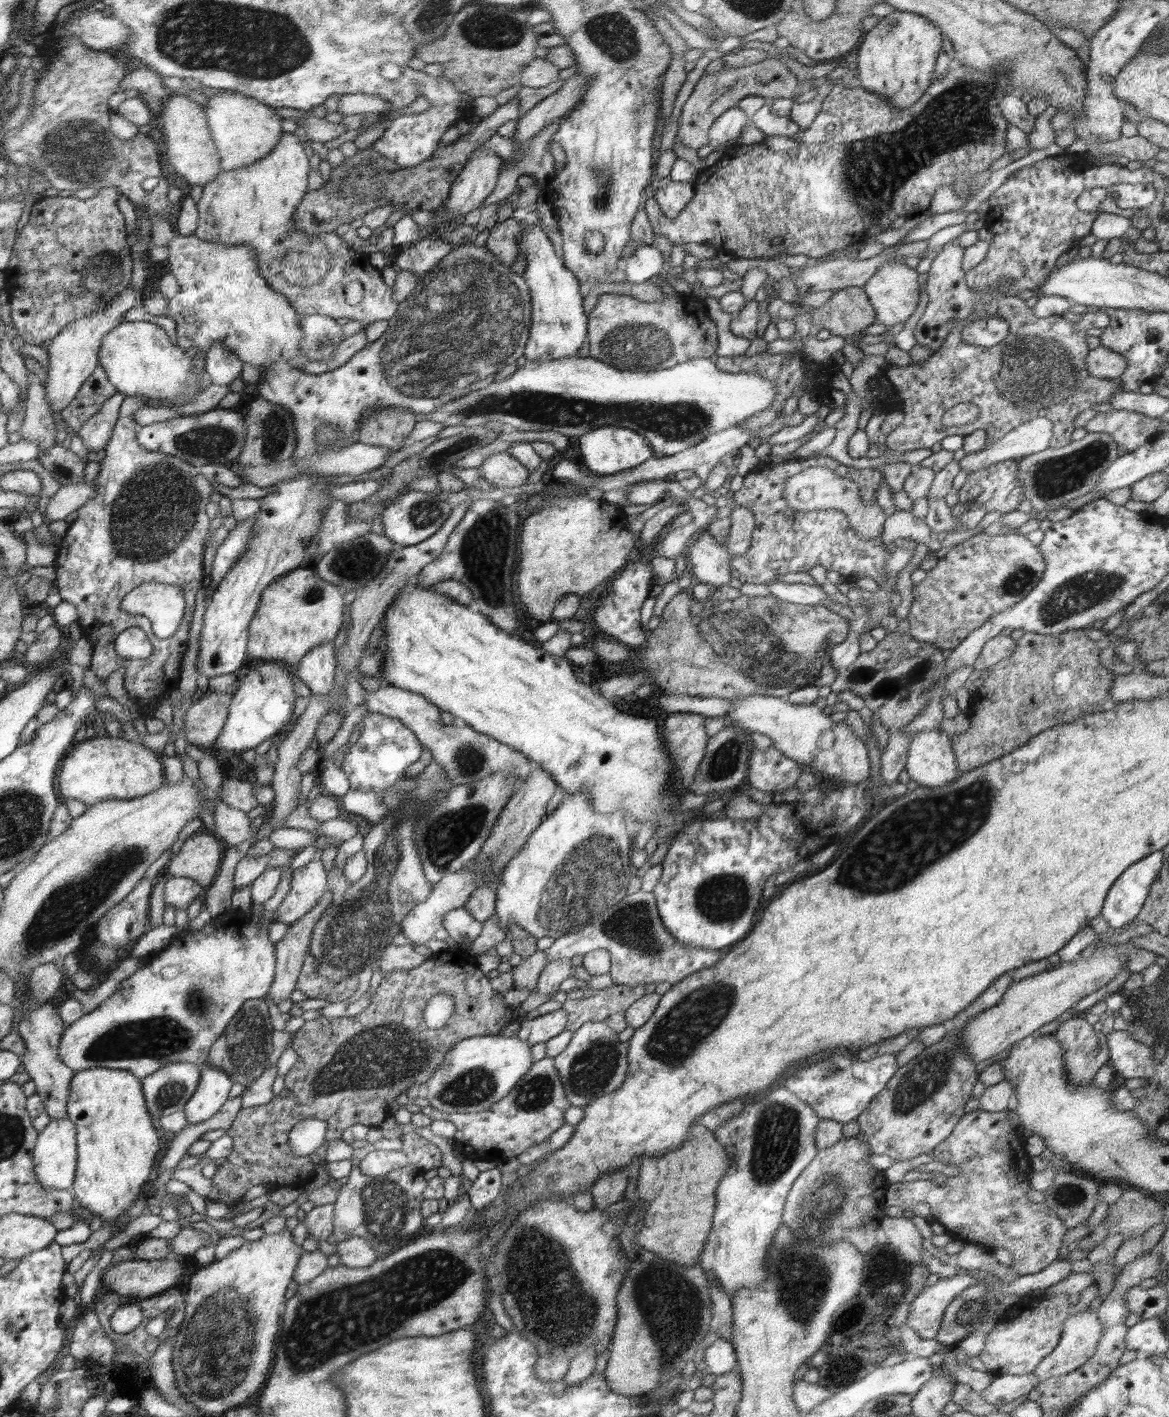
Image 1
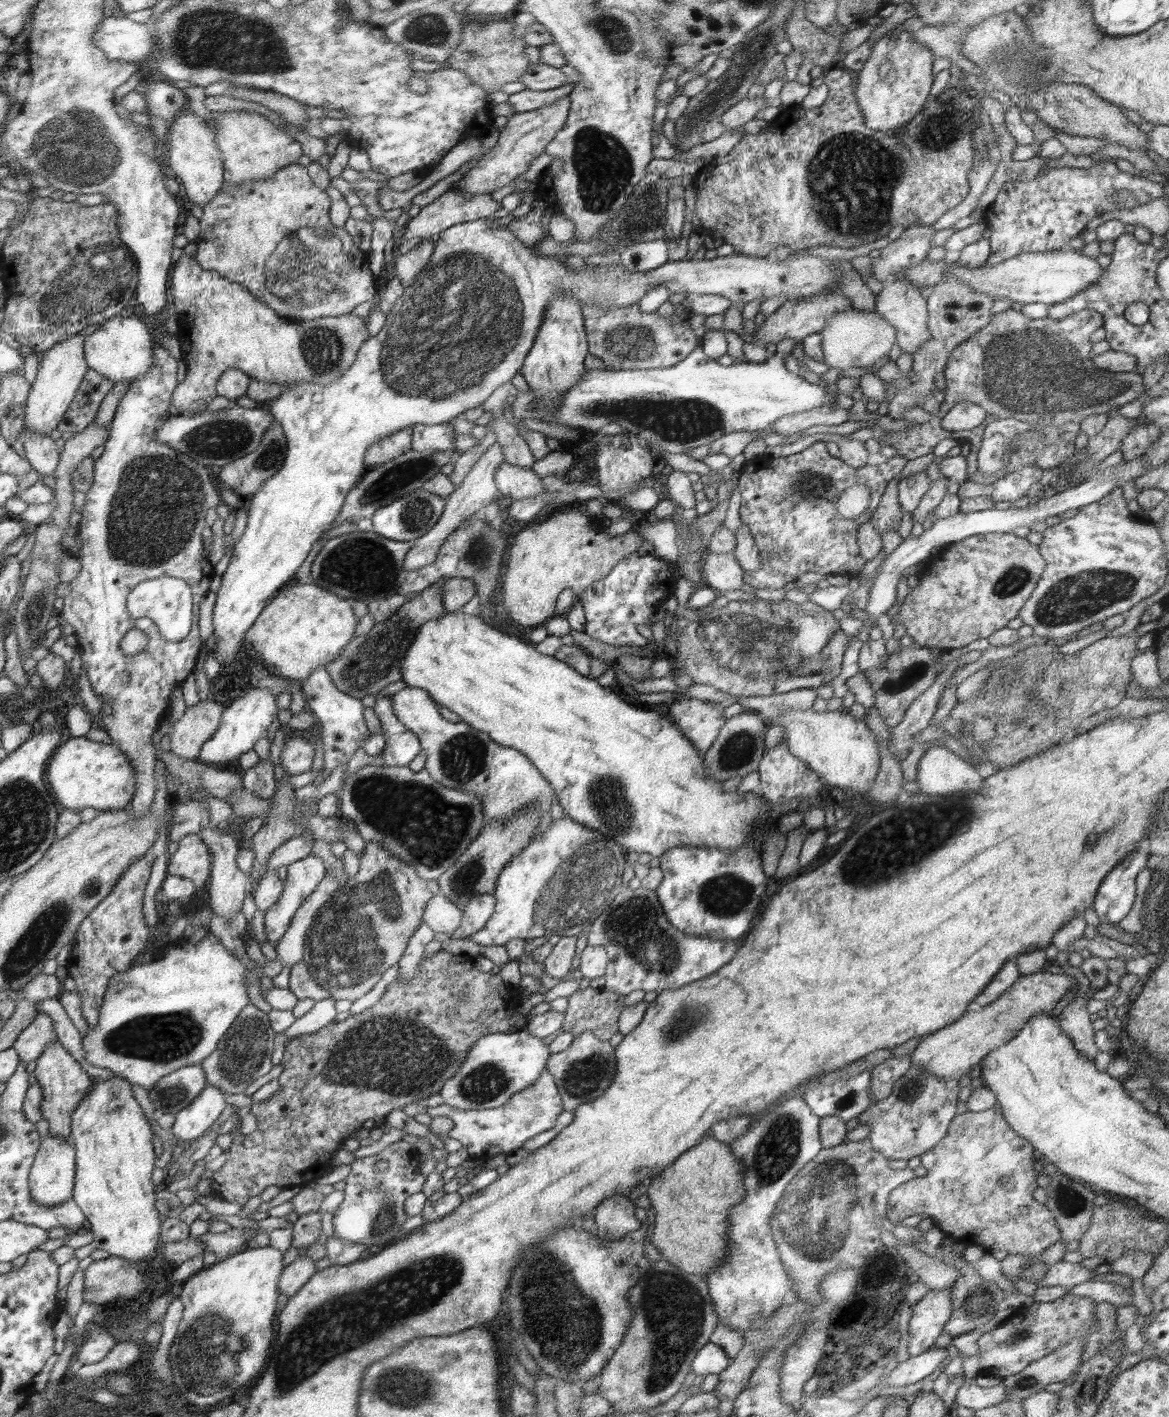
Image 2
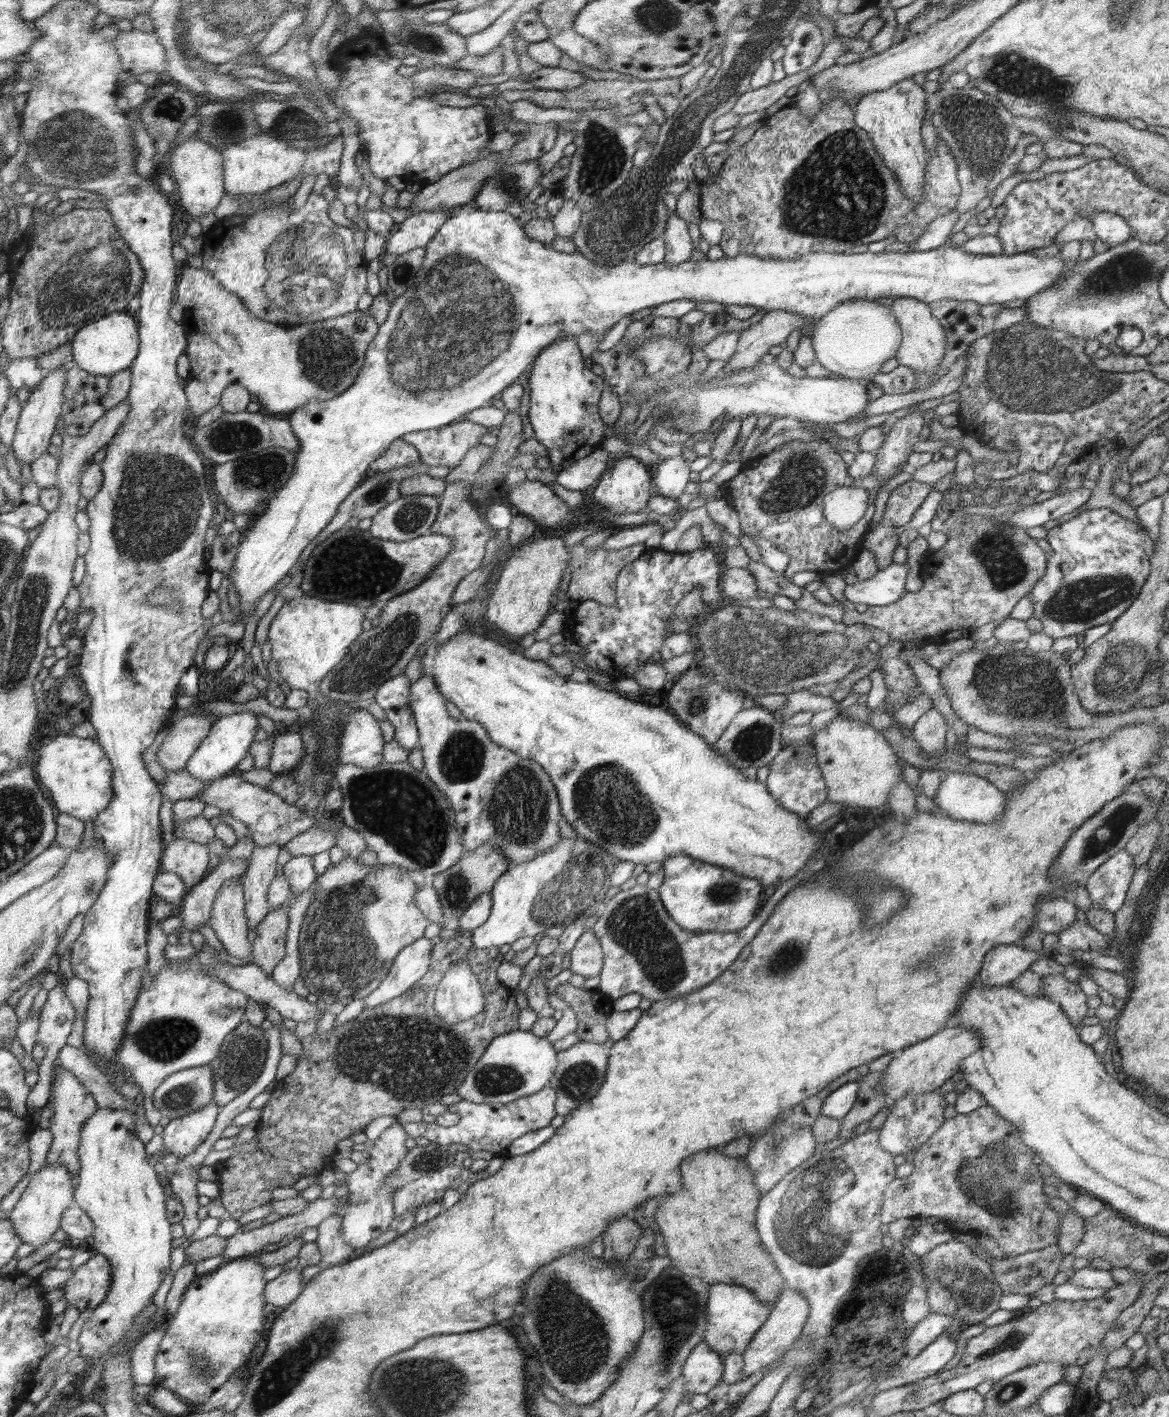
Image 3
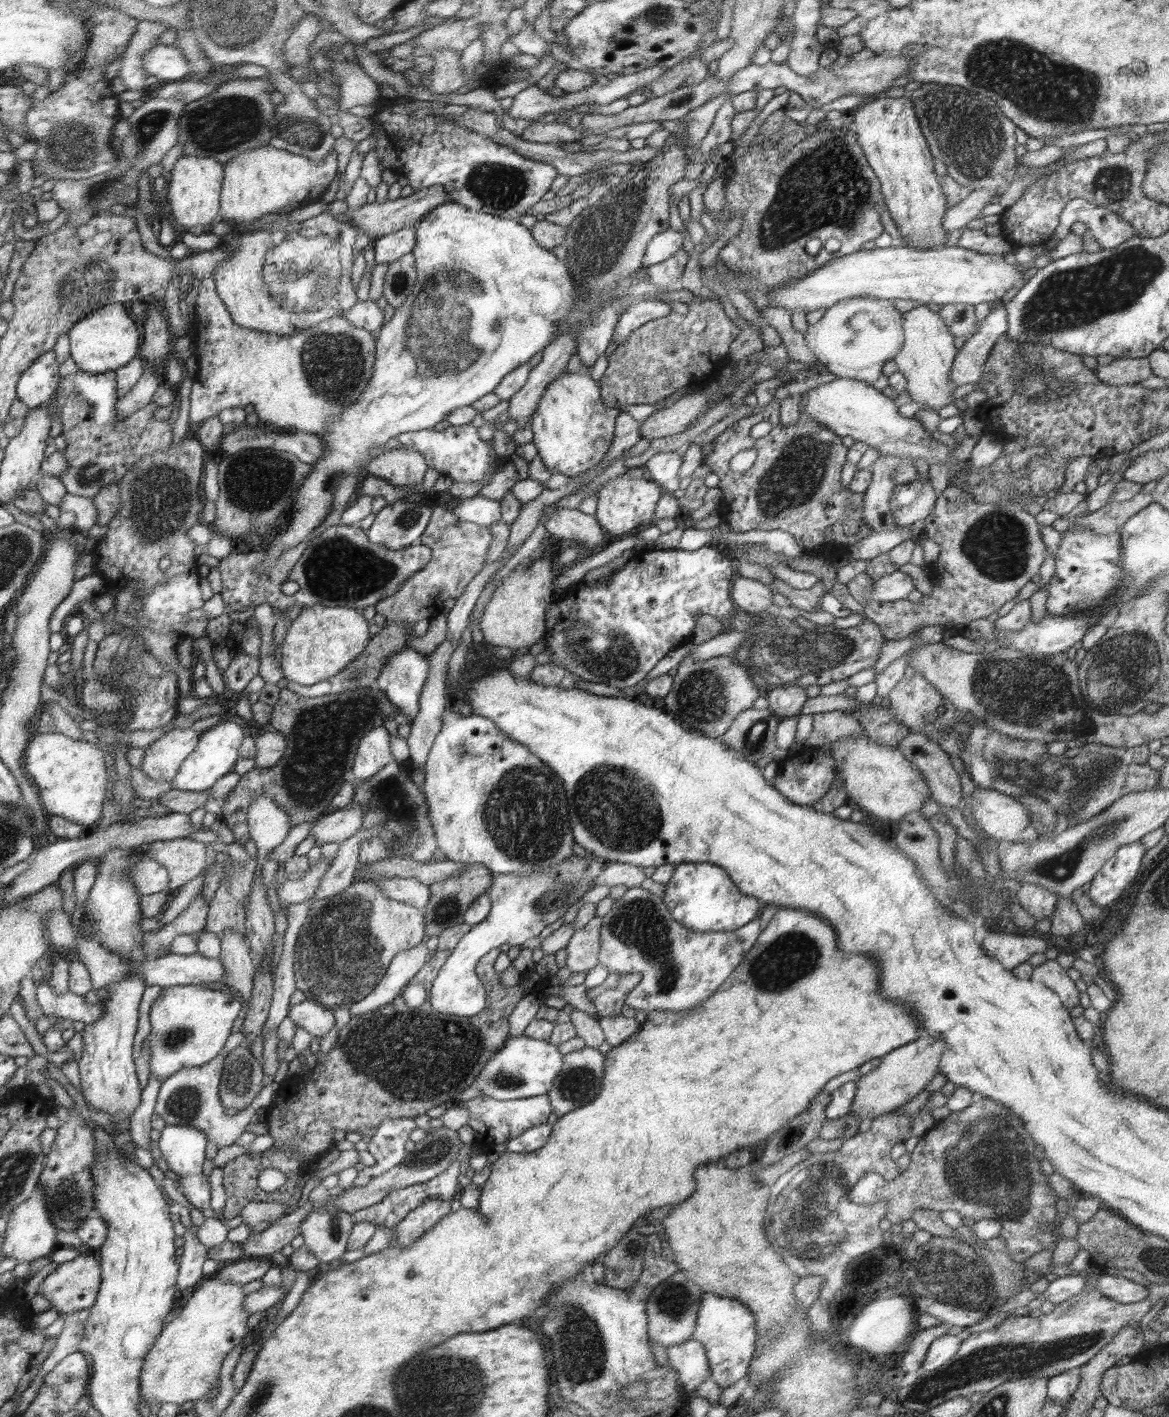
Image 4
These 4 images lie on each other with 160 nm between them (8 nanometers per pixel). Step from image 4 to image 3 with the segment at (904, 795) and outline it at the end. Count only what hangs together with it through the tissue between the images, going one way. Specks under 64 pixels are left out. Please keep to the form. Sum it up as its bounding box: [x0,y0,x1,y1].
[808,715,903,808]

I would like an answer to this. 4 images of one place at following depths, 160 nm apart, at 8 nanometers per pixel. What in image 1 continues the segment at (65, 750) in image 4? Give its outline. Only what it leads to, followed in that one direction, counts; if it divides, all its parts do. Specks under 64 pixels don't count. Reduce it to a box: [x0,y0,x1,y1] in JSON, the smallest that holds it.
[58,737,166,806]

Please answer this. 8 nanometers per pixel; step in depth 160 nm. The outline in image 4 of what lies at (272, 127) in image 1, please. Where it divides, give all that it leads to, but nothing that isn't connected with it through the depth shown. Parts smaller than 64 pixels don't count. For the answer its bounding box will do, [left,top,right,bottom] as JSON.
[220,144,338,228]

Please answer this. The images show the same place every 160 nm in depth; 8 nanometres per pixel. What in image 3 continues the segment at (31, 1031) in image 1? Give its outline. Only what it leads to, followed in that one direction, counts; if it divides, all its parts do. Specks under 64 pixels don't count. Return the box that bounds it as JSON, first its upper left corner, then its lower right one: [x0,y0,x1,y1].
[47,1062,100,1183]

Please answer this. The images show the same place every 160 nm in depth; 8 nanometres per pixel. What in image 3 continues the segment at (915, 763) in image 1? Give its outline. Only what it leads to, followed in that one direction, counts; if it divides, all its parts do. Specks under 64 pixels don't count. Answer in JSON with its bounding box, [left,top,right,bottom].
[934,770,1005,824]

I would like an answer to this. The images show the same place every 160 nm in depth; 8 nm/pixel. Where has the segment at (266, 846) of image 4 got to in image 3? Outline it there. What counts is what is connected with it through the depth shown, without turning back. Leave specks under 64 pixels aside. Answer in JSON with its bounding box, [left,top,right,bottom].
[195,773,332,847]

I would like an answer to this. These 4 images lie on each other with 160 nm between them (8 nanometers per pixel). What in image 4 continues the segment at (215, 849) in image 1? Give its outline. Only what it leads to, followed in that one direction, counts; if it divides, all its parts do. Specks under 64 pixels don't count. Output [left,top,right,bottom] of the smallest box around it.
[142,838,206,891]

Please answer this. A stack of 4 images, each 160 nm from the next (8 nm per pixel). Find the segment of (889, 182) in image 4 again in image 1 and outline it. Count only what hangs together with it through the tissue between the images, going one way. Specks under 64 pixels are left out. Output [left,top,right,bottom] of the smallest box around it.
[853,10,942,108]

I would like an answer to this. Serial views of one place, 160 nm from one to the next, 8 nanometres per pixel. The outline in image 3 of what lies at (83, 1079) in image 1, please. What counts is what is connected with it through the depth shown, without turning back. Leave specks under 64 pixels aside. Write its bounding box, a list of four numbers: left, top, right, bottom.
[74,1109,172,1364]

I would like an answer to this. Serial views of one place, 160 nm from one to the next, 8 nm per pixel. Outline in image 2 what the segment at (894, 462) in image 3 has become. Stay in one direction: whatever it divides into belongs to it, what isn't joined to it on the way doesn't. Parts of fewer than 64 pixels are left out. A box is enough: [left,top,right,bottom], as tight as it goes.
[886,263,995,420]

